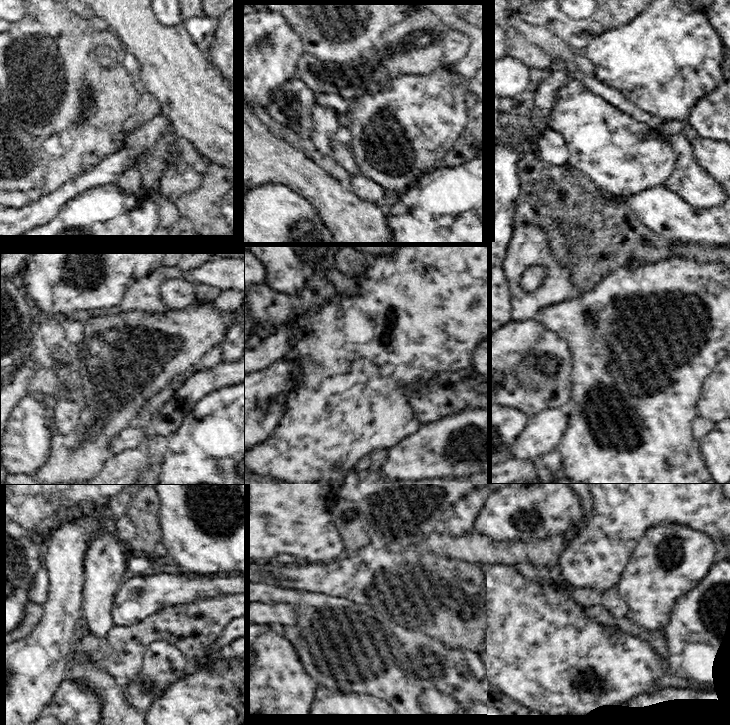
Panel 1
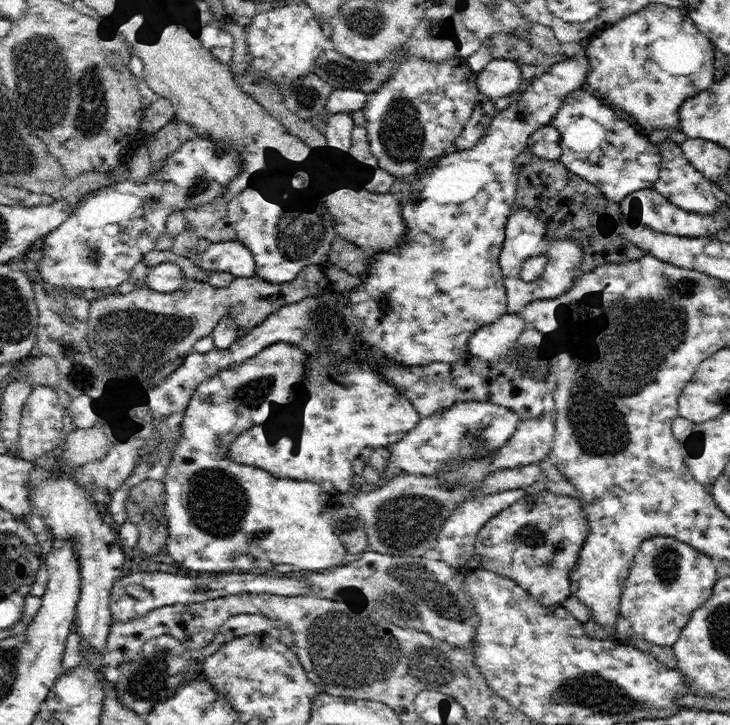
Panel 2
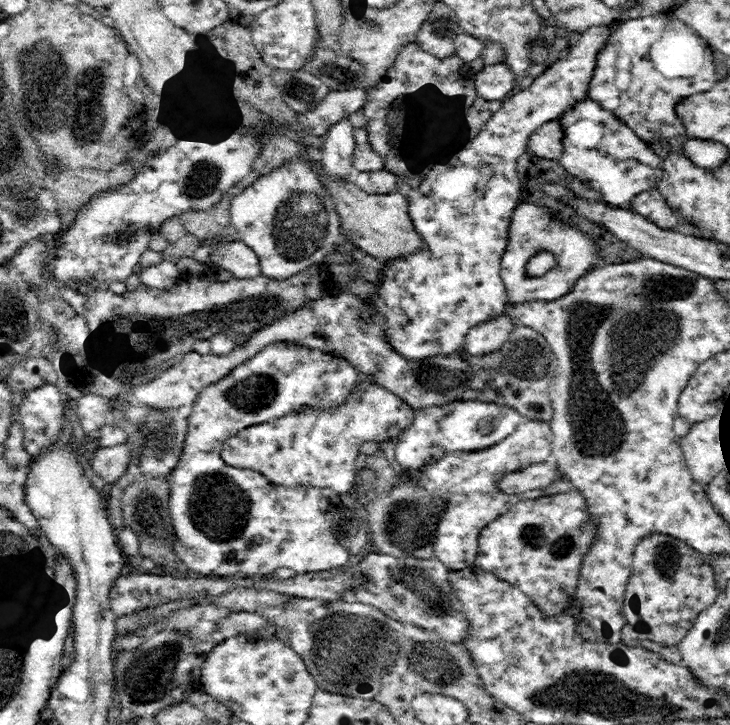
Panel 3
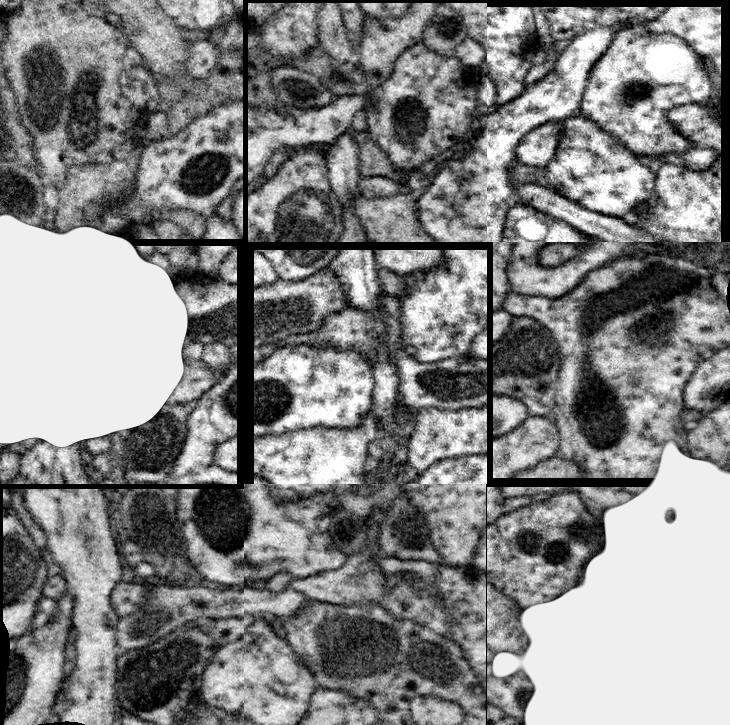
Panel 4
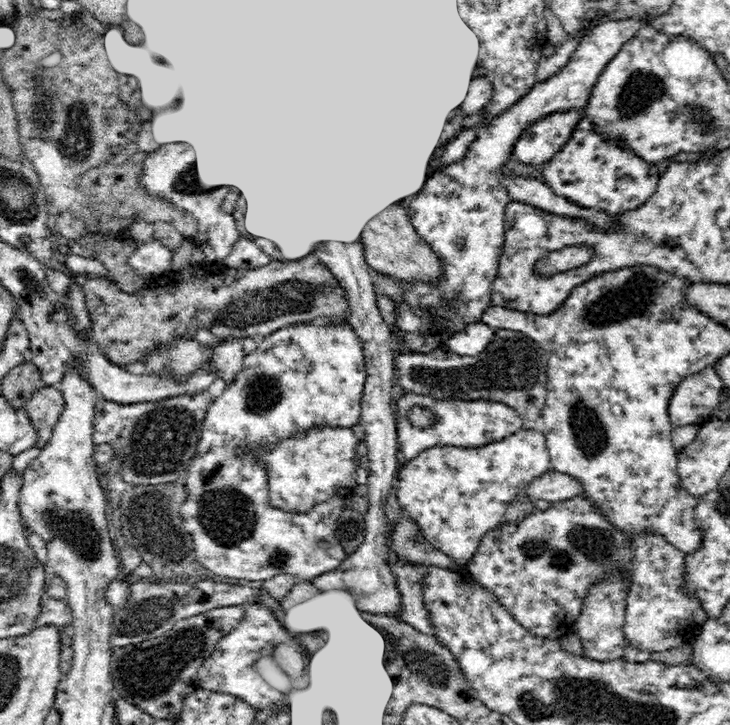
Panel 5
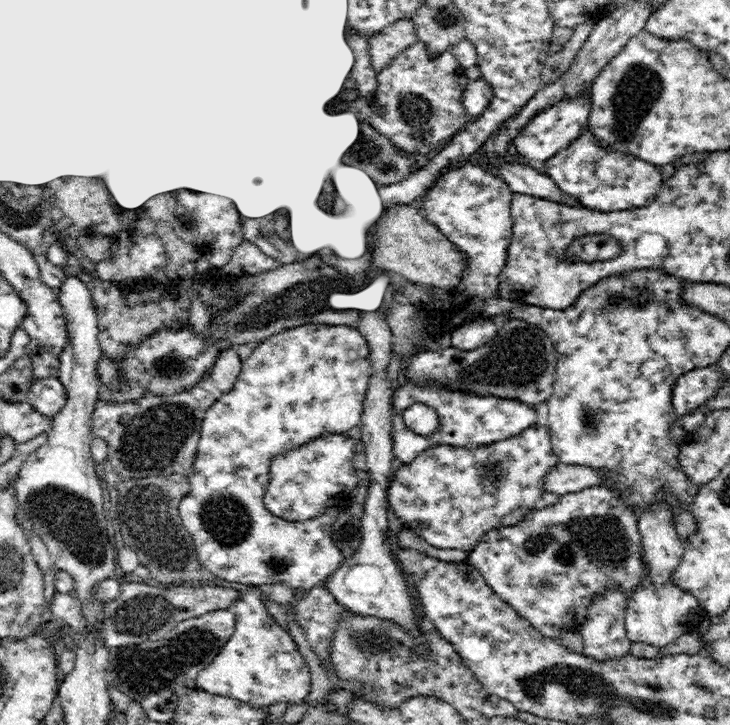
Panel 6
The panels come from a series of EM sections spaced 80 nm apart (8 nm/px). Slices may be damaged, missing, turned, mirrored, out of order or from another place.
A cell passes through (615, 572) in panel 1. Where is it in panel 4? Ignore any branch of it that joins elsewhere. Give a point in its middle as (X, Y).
(630, 337)

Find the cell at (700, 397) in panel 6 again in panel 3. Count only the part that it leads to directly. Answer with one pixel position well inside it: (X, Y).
(715, 385)

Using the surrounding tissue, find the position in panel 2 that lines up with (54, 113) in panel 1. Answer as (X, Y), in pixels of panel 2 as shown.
(60, 113)

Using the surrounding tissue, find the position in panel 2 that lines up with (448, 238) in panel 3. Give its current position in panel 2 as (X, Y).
(448, 238)

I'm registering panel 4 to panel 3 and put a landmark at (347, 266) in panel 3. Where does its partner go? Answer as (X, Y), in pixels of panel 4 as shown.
(357, 273)

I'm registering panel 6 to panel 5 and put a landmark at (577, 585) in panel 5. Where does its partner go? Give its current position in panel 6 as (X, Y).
(581, 576)

